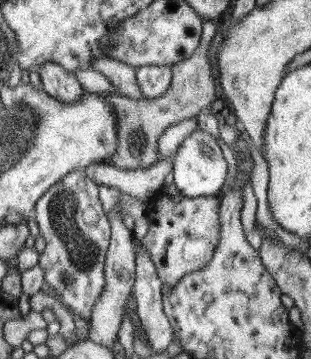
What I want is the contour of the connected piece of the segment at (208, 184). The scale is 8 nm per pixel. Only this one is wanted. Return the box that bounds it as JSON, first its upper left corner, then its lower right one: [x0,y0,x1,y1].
[172,130,228,197]

